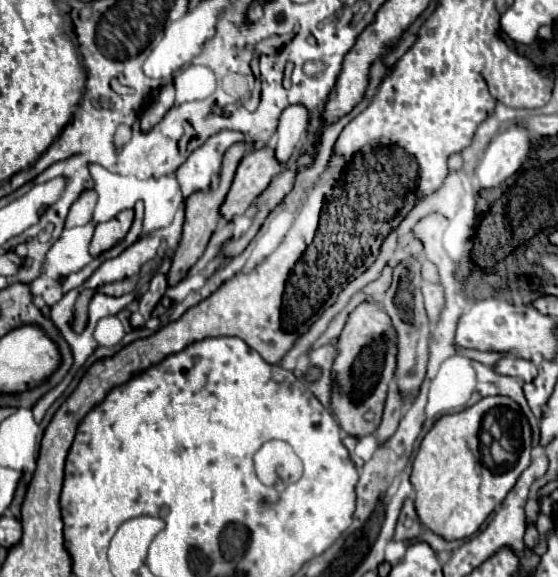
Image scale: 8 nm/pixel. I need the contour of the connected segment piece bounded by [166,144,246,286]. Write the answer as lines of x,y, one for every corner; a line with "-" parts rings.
234,144
226,152
218,190
196,192
196,194
192,194
192,196
186,198
186,222
184,222
184,230
182,230
182,240
180,240
180,244
178,244
174,256
172,256
172,266
168,270
168,274
166,274
168,286
176,286
188,274
188,270
198,262
198,258
202,256
202,252
204,252
204,248
206,248
206,244
208,244
208,240
210,240
210,236
212,236
212,232
214,232
214,228
216,228
216,224
220,220
220,204
224,202
224,198
228,194
228,188
230,188
234,172
236,172
236,166
238,166
240,158
244,156
244,148
246,148
244,144

